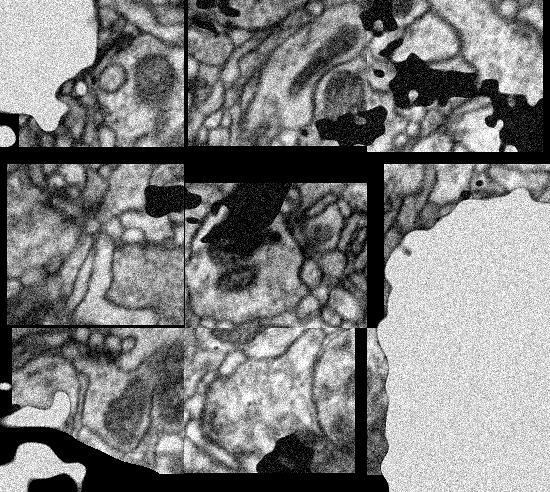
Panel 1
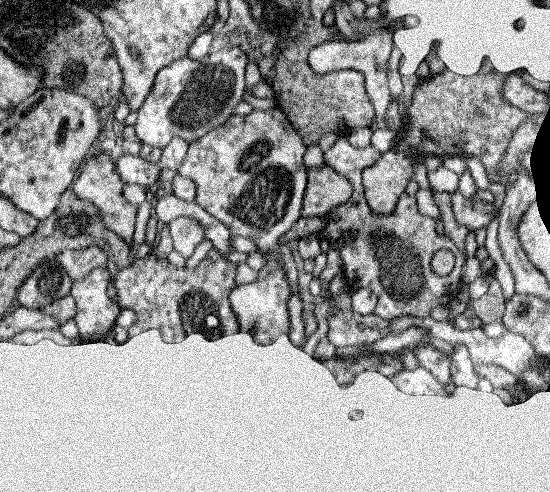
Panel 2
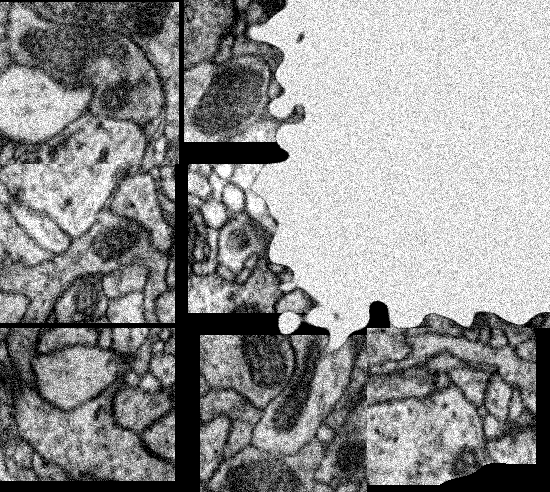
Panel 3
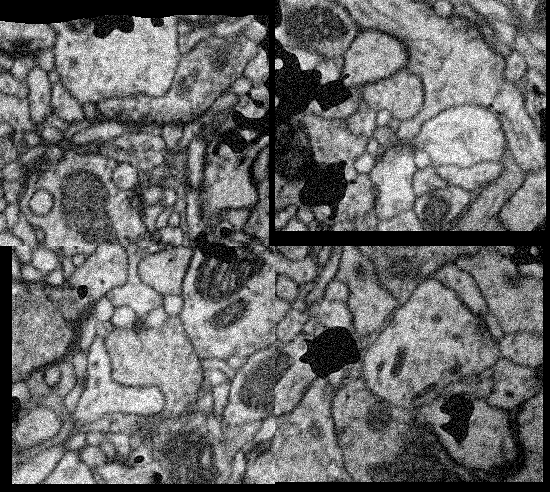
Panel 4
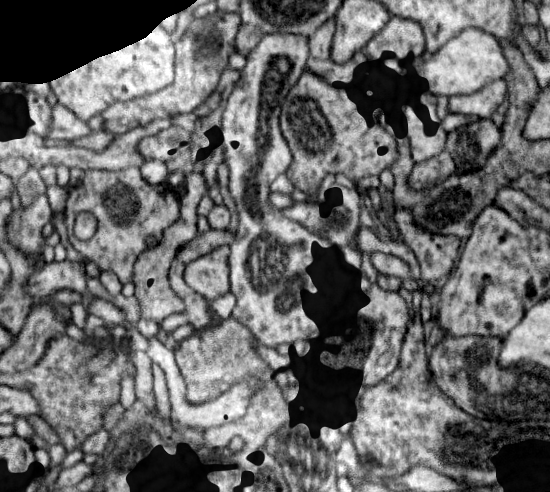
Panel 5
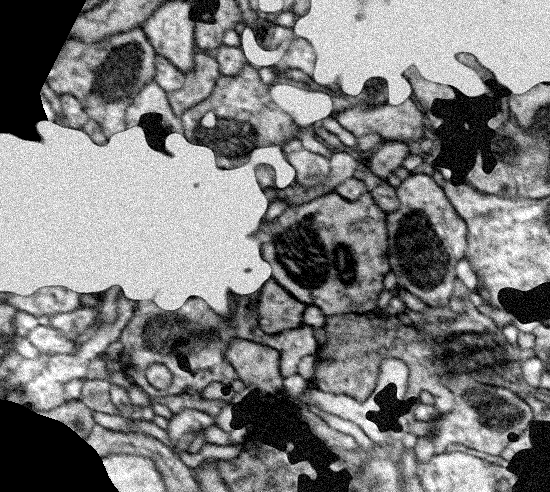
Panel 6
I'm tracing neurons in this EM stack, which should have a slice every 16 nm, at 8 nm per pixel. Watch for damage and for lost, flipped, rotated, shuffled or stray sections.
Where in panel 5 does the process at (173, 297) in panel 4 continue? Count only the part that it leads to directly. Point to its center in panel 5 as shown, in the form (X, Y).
(221, 306)

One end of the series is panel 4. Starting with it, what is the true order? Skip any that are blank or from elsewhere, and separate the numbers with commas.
4, 2, 6, 1, 3, 5

